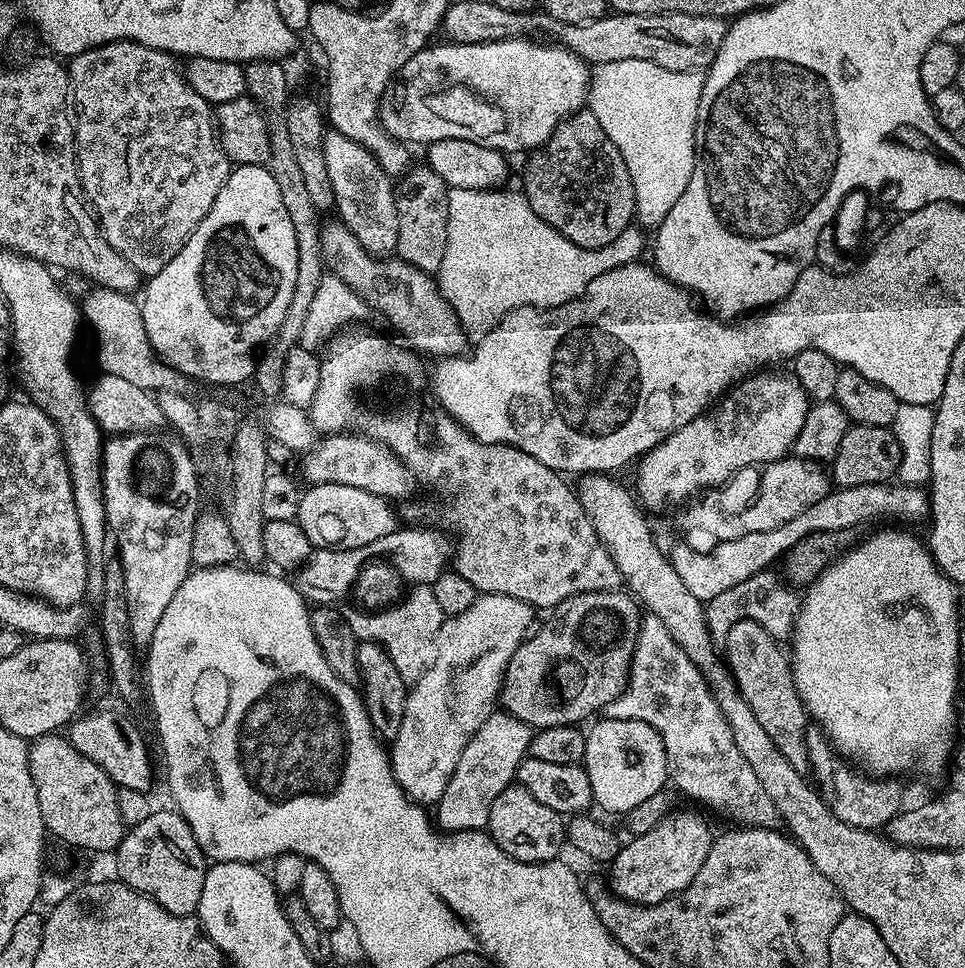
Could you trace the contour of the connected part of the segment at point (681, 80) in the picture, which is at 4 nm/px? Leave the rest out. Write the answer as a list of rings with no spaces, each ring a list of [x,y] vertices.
[[[641,60],[597,64],[591,73],[586,108],[602,122],[602,130],[606,130],[610,142],[618,146],[618,154],[622,154],[622,162],[626,162],[626,170],[630,170],[630,182],[634,182],[635,219],[641,229],[659,228],[674,202],[678,202],[686,186],[690,186],[690,174],[694,174],[696,165],[696,119],[704,77],[703,71],[666,70],[666,66]]]

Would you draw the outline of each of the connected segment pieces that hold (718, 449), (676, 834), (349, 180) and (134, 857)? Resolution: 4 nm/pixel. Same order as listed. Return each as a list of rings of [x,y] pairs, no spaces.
[[[761,370],[748,379],[741,380],[719,401],[718,406],[705,411],[703,416],[686,422],[682,430],[670,434],[661,444],[640,457],[634,492],[645,509],[668,508],[671,504],[683,505],[705,490],[716,490],[724,486],[735,472],[740,472],[751,464],[767,466],[775,460],[783,460],[793,451],[798,430],[802,430],[802,422],[806,422],[810,401],[806,390],[802,390],[795,376],[771,376],[772,374],[771,371]]]
[[[669,812],[654,830],[646,830],[646,834],[632,836],[621,847],[620,853],[610,862],[612,880],[610,890],[618,898],[629,900],[635,904],[657,904],[666,898],[676,896],[702,870],[702,862],[710,854],[710,846],[714,832],[696,812]]]
[[[327,131],[323,154],[330,186],[334,189],[335,211],[339,221],[358,238],[366,251],[377,258],[391,255],[397,246],[398,208],[396,190],[373,155],[344,134]]]
[[[153,810],[143,822],[131,825],[115,850],[114,859],[115,875],[121,882],[158,902],[162,910],[175,916],[196,916],[199,913],[202,882],[206,882],[210,861],[179,812]]]

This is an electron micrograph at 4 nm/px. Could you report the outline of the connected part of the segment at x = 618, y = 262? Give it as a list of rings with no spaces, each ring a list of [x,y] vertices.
[[[448,189],[448,225],[446,226],[446,252],[442,254],[442,266],[438,273],[440,293],[450,302],[454,314],[458,314],[458,322],[464,327],[469,338],[479,338],[490,334],[510,310],[518,310],[522,306],[531,308],[553,308],[562,306],[574,298],[578,298],[598,278],[598,274],[606,274],[606,270],[614,270],[618,266],[635,264],[644,252],[645,233],[633,226],[622,230],[614,242],[605,248],[583,248],[574,246],[570,238],[566,238],[554,226],[550,226],[528,205],[523,191],[504,192],[505,190],[462,190]]]

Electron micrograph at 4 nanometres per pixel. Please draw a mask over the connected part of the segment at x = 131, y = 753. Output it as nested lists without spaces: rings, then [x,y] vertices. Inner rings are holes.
[[[92,712],[89,716],[84,715],[77,715],[66,732],[74,750],[78,750],[78,754],[86,754],[90,762],[102,766],[117,789],[151,793],[152,760],[148,757],[143,734],[120,712]]]

